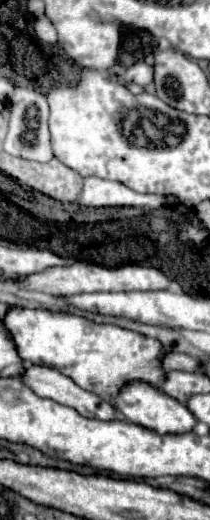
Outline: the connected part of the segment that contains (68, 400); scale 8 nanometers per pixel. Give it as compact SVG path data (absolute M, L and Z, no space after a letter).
M30 365L26 367L22 381L38 397L48 397L60 405L72 407L84 417L102 419L102 421L112 421L118 417L118 411L108 399L102 399L96 393L78 387L70 377L62 375L58 369Z

